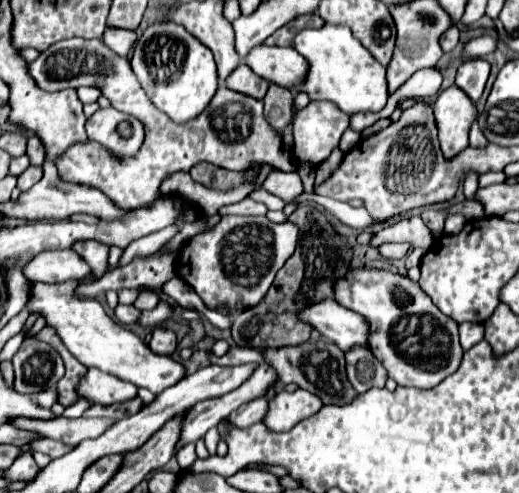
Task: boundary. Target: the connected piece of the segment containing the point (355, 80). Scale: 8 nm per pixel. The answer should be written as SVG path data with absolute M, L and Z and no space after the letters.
M324 24L320 30L302 30L294 38L294 48L308 60L310 72L304 84L296 90L308 92L310 100L332 100L338 104L340 110L354 116L358 112L380 112L388 102L388 80L386 80L386 66L382 66L360 42L352 36L348 26L330 26Z

